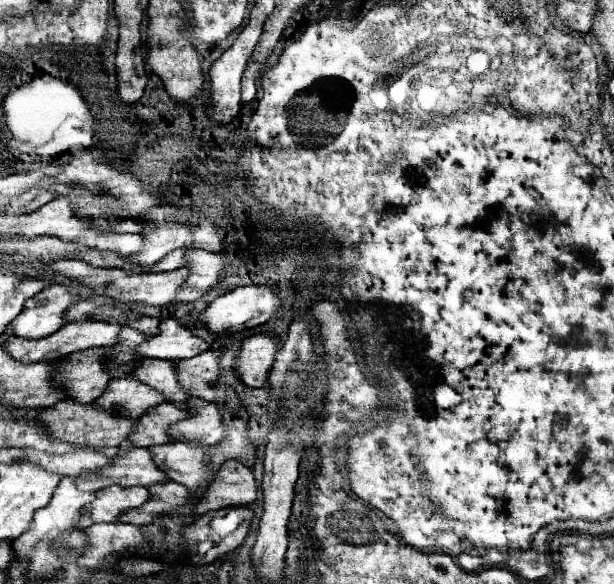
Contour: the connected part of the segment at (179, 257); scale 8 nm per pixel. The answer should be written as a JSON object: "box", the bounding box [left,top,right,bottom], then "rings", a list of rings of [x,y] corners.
{"box":[151,251,189,271],"rings":[[[171,251],[169,255],[165,255],[159,263],[155,263],[151,269],[153,271],[171,271],[171,269],[177,269],[177,267],[187,267],[189,265],[189,259],[187,259],[187,251]]]}

